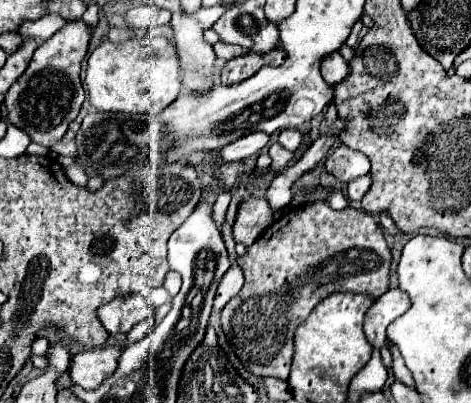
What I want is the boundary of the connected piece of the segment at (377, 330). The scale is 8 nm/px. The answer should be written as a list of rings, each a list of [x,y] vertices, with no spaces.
[[[388,290],[368,310],[368,316],[364,318],[364,334],[368,342],[374,348],[386,346],[386,328],[392,320],[402,316],[410,308],[408,294],[402,290]]]

